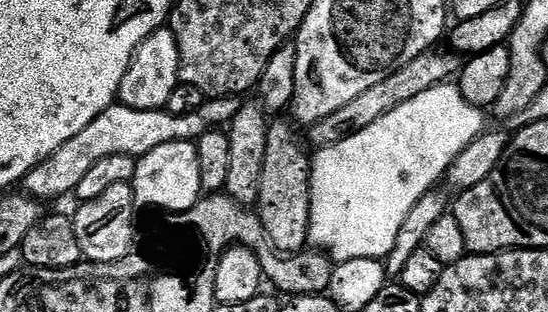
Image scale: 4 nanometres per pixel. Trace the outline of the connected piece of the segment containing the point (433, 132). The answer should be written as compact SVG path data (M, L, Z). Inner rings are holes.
M456 84L436 85L423 95L415 95L403 107L387 111L383 119L375 119L371 127L363 127L355 135L343 139L326 149L312 154L311 164L311 223L309 245L328 255L334 262L347 259L384 259L395 247L399 227L407 219L411 207L419 203L423 194L434 188L436 181L444 178L453 160L463 152L480 133L486 132L486 114L467 99L463 99Z

